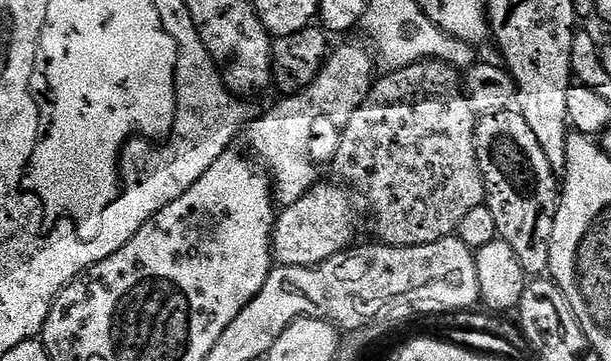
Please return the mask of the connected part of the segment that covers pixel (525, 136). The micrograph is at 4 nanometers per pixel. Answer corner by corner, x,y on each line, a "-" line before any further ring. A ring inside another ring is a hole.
503,108
500,112
487,112
479,121
475,124
475,137
472,138
471,144
475,147
475,164
479,167
479,176
483,179
483,192
487,195
487,201
485,201
485,207
487,213
491,215
491,223
494,231
497,233
498,239
504,240
510,248
515,251
515,255
523,258
525,254
535,244
535,231
539,228
539,176
535,173
535,159
541,155
541,149
537,138
533,134
533,130
529,130
529,122
525,122
525,118
521,118
521,114
518,110
512,110
511,112
507,108

